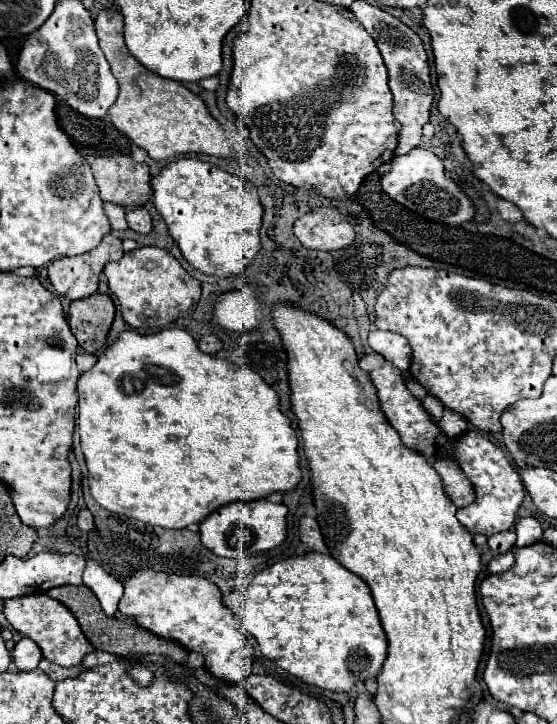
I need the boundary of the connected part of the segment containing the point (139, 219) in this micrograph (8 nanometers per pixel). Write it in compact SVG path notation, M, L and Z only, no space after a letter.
M145 208L127 210L127 222L129 222L129 228L139 232L139 234L149 234L153 230L151 216L149 216L149 212Z

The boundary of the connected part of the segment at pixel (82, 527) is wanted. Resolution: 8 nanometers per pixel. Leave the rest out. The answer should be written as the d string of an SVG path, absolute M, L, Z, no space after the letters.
M81 509L77 514L77 527L81 534L88 534L94 527L93 516L88 509Z

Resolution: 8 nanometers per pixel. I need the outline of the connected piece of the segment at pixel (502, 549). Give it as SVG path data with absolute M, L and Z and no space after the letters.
M507 530L507 532L501 532L501 534L489 536L489 548L491 548L495 554L505 554L505 552L509 552L513 546L515 546L515 532L513 532L513 530Z

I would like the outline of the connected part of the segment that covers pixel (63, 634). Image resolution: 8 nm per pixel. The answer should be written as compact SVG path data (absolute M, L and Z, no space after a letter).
M29 594L19 598L9 598L3 602L3 608L9 624L23 636L29 636L31 640L35 640L49 662L55 662L59 666L77 666L81 664L85 654L95 652L93 644L89 644L89 640L81 632L73 612L69 612L65 604L61 604L59 600L53 600L47 594Z

